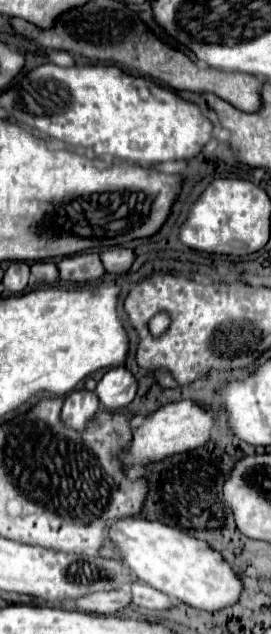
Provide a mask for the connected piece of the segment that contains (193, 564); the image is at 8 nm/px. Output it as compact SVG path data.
M118 518L108 528L108 540L120 554L120 560L148 586L178 598L198 610L220 610L234 604L242 592L238 576L230 564L206 542L190 538L162 522L142 518Z

